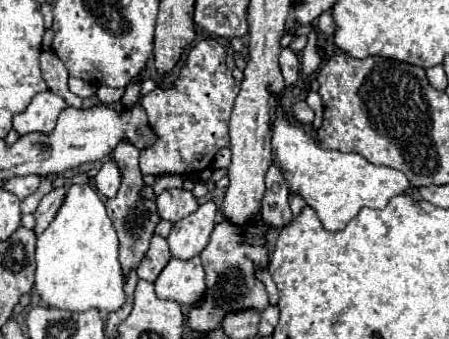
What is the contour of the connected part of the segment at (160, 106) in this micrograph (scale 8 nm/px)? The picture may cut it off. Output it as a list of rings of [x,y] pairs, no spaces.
[[[203,40],[189,50],[185,66],[171,88],[157,86],[139,98],[157,138],[147,150],[141,150],[139,166],[143,176],[199,174],[209,168],[215,154],[229,144],[229,114],[241,84],[227,68],[225,56],[225,48],[217,40]]]

